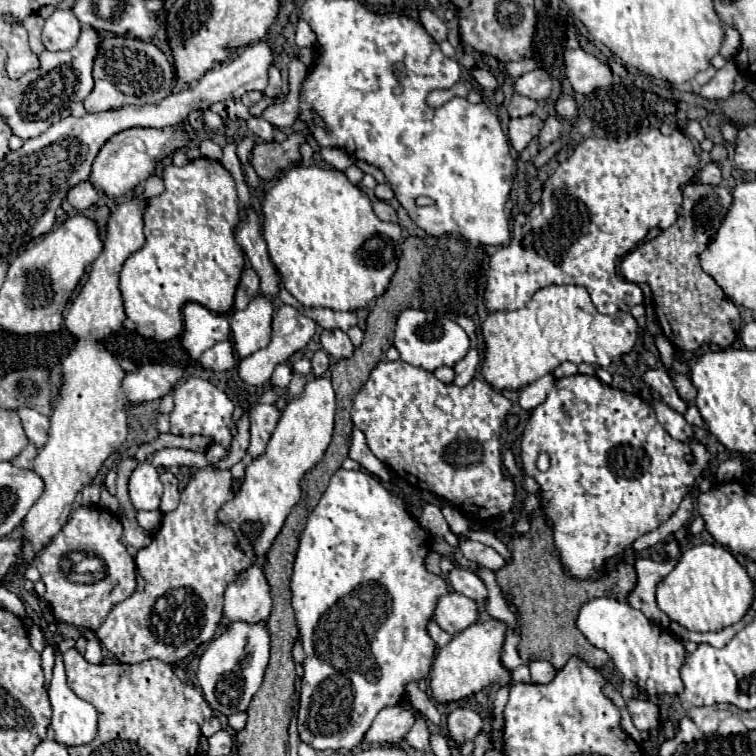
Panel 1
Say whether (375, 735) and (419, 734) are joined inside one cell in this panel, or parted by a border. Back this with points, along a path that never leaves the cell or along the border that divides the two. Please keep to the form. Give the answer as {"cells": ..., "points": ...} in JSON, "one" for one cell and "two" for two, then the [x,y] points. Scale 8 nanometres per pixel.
{"cells":"two","points":[[403,744],[407,732],[409,732],[411,726],[413,726],[414,724],[413,709]]}

